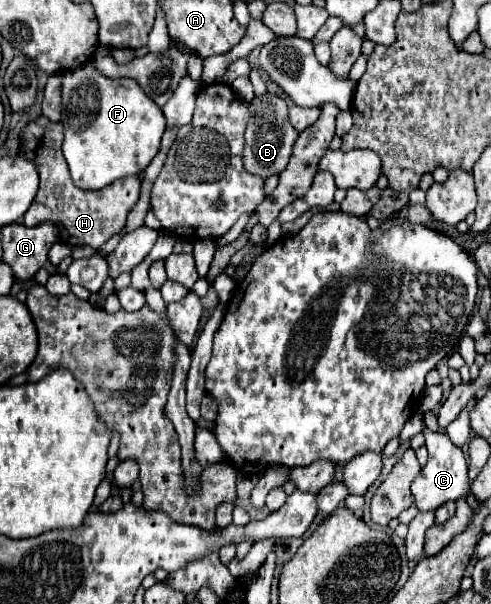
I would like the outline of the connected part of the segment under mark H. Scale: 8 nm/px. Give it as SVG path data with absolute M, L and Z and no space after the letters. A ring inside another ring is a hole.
M37 117L37 121L31 121L25 127L25 135L21 141L21 153L29 147L33 147L31 151L35 151L33 155L29 155L29 159L35 161L39 177L41 177L41 185L37 191L37 197L33 201L33 205L29 207L29 211L23 217L23 223L27 227L35 227L47 219L51 219L53 223L57 223L59 229L59 239L71 247L101 247L105 241L109 241L113 235L121 233L121 229L127 223L127 213L135 207L135 203L139 201L139 191L141 191L141 181L139 177L125 177L125 179L117 179L115 183L111 183L109 187L103 187L101 191L83 191L79 187L75 187L75 183L71 181L67 163L63 159L61 153L61 143L63 143L63 125L61 123L51 123L45 117Z

